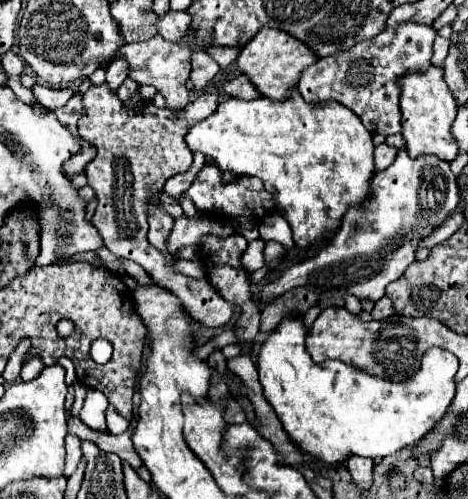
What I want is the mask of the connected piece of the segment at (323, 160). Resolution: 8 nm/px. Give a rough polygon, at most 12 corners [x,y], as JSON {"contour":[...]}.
{"contour":[[221,101],[185,135],[259,177],[299,247],[369,195],[371,133],[341,103]]}

